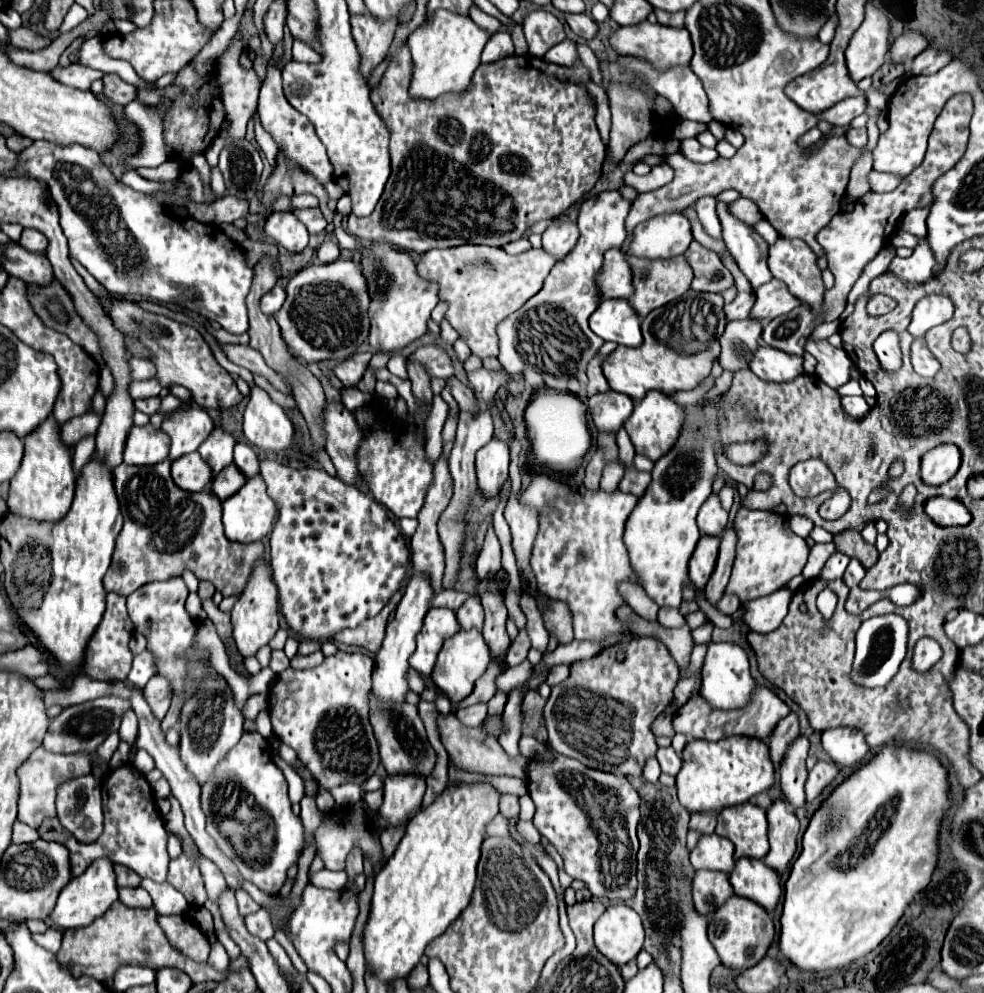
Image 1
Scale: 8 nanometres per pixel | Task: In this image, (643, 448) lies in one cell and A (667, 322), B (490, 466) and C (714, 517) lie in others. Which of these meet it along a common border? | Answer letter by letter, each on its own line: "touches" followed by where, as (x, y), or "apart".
A: touches (650, 391)
B: apart
C: apart

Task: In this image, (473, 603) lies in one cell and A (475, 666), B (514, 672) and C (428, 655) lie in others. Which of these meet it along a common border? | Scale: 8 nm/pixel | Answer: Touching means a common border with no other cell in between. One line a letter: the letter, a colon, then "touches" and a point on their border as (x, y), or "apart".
A: touches (472, 629)
B: apart
C: touches (457, 620)

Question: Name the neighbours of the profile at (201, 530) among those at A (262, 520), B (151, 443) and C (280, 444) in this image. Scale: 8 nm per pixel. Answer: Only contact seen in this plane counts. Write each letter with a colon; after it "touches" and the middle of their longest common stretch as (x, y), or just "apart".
A: touches (224, 530)
B: touches (145, 465)
C: apart

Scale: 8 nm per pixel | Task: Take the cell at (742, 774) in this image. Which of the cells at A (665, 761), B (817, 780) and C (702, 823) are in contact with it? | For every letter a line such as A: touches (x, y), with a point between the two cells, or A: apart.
A: touches (680, 767)
B: apart
C: touches (702, 812)

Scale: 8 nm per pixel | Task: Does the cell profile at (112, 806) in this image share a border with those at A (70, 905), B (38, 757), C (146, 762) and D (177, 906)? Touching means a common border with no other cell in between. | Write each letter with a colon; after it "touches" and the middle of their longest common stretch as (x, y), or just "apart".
A: touches (94, 861)
B: touches (45, 818)
C: touches (138, 769)
D: touches (153, 880)

